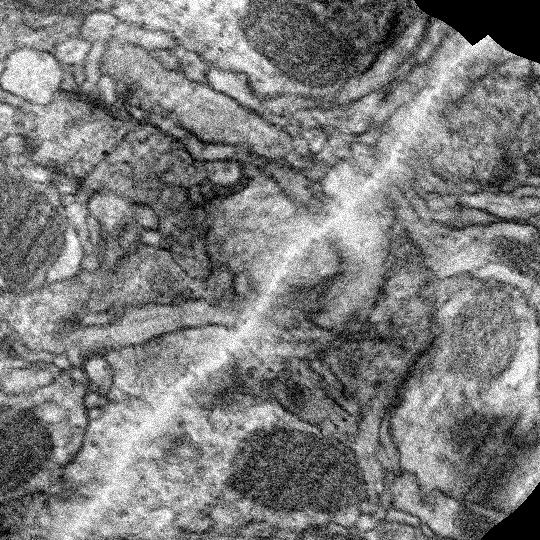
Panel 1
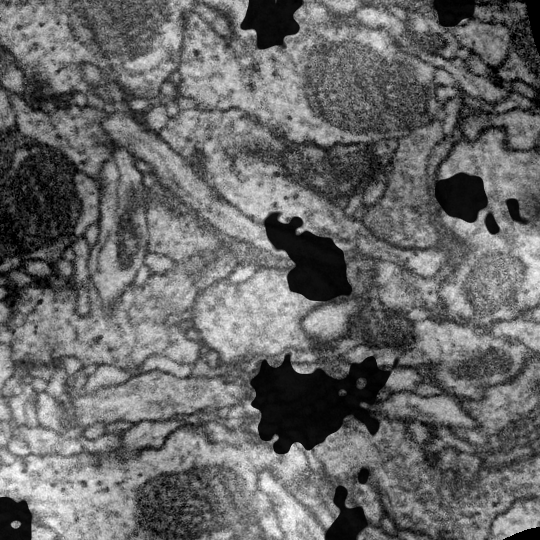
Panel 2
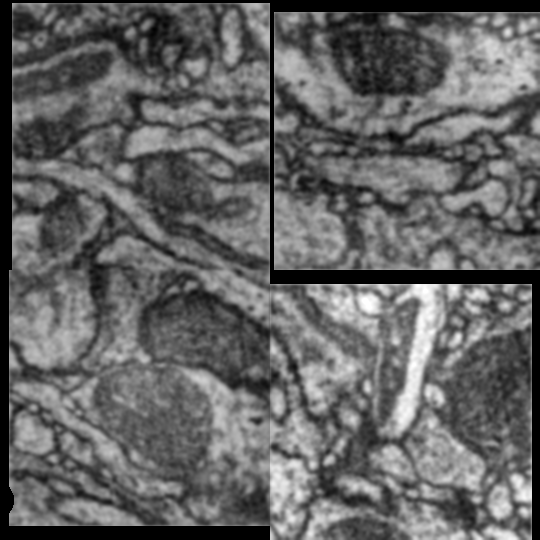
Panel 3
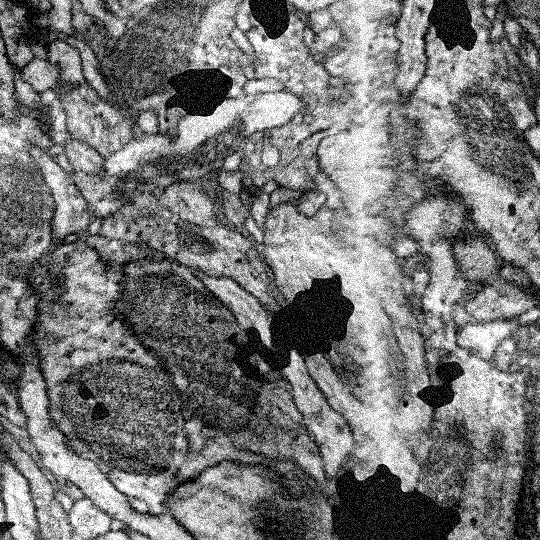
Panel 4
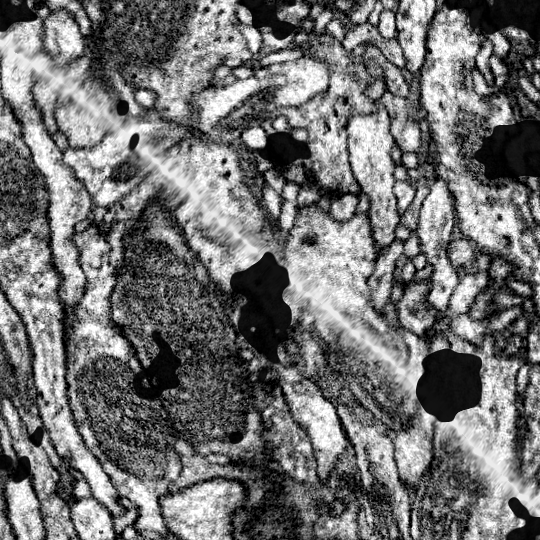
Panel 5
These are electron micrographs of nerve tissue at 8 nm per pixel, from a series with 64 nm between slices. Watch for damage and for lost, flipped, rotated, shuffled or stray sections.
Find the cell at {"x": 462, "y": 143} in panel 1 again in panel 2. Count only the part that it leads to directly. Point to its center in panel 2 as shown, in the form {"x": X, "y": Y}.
{"x": 347, "y": 441}

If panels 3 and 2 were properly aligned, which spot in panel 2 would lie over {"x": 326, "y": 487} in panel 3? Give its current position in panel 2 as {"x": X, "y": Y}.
{"x": 168, "y": 84}

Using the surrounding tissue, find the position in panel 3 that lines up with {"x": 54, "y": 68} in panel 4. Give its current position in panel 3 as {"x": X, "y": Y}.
{"x": 504, "y": 493}

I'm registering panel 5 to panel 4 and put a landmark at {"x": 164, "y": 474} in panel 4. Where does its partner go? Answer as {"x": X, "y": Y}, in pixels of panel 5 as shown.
{"x": 162, "y": 486}

